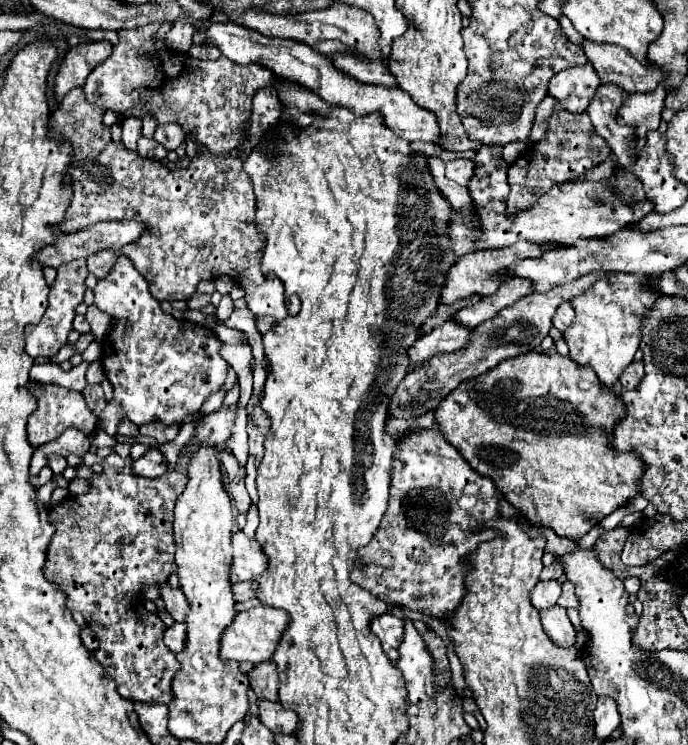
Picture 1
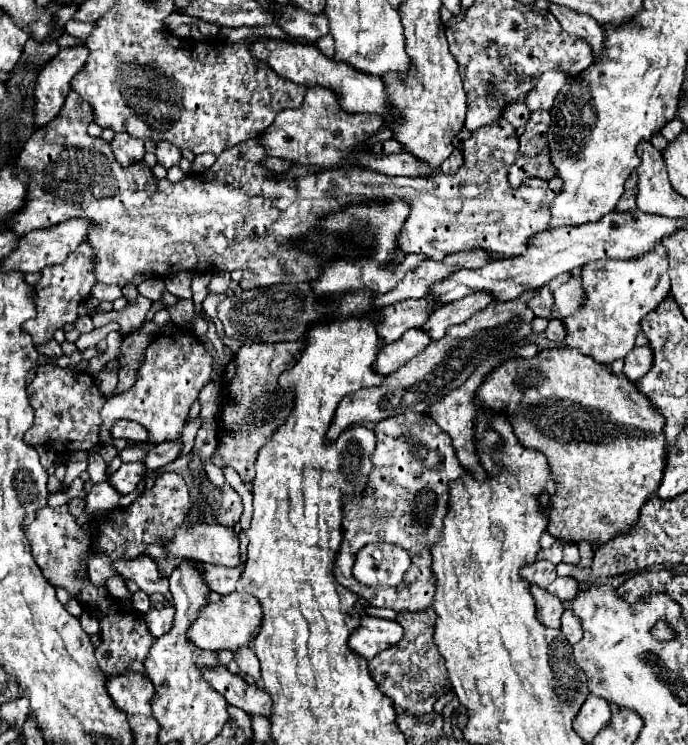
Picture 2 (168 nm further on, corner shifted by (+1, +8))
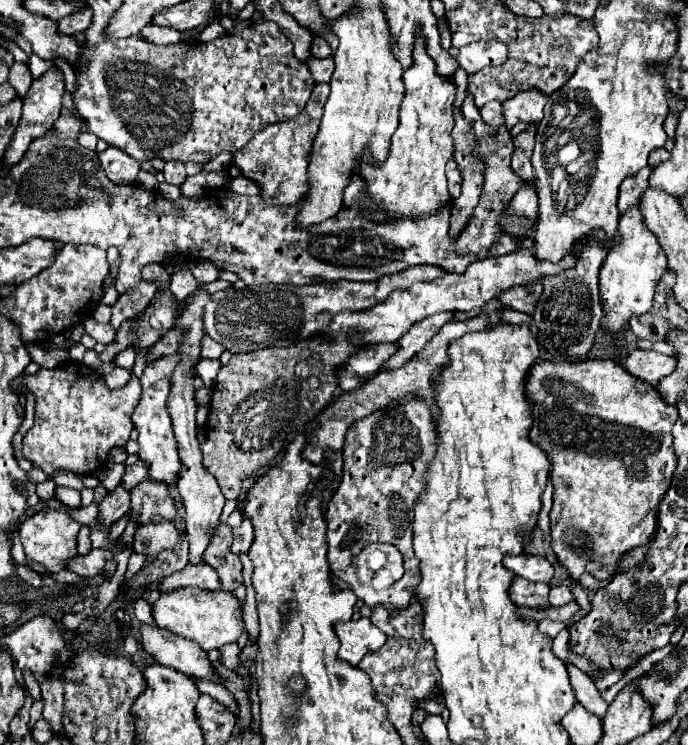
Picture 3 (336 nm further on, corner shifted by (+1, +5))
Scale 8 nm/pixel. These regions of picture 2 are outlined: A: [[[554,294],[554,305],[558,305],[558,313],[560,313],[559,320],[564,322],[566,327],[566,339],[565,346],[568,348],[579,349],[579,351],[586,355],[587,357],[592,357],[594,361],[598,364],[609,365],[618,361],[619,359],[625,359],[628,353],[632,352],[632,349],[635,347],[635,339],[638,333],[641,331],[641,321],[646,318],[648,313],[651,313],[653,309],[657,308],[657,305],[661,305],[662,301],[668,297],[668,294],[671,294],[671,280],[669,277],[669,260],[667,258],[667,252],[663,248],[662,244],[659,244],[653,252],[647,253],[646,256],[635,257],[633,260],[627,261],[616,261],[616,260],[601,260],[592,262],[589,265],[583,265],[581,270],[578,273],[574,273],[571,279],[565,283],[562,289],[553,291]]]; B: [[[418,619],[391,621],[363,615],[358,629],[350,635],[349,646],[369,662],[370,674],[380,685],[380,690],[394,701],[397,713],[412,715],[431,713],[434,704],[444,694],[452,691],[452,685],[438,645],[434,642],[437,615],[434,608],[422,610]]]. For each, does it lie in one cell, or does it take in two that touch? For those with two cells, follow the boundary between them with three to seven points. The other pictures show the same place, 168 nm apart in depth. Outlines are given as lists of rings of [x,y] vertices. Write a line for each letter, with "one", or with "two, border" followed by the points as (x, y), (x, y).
A: two, border (578, 273), (583, 297), (563, 320)
B: two, border (398, 621), (403, 629), (401, 638), (368, 661)

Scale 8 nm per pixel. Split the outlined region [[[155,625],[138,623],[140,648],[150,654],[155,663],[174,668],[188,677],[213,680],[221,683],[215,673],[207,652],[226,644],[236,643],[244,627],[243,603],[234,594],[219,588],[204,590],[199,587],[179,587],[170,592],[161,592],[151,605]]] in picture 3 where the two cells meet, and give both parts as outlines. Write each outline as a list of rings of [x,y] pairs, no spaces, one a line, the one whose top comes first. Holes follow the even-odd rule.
[[[192,586],[161,592],[151,605],[151,612],[156,626],[193,640],[206,653],[214,648],[236,643],[244,627],[243,603],[239,602],[234,594],[221,588],[210,591]]]
[[[138,623],[140,648],[150,654],[155,663],[174,668],[188,677],[221,683],[208,656],[200,645],[166,628]]]

